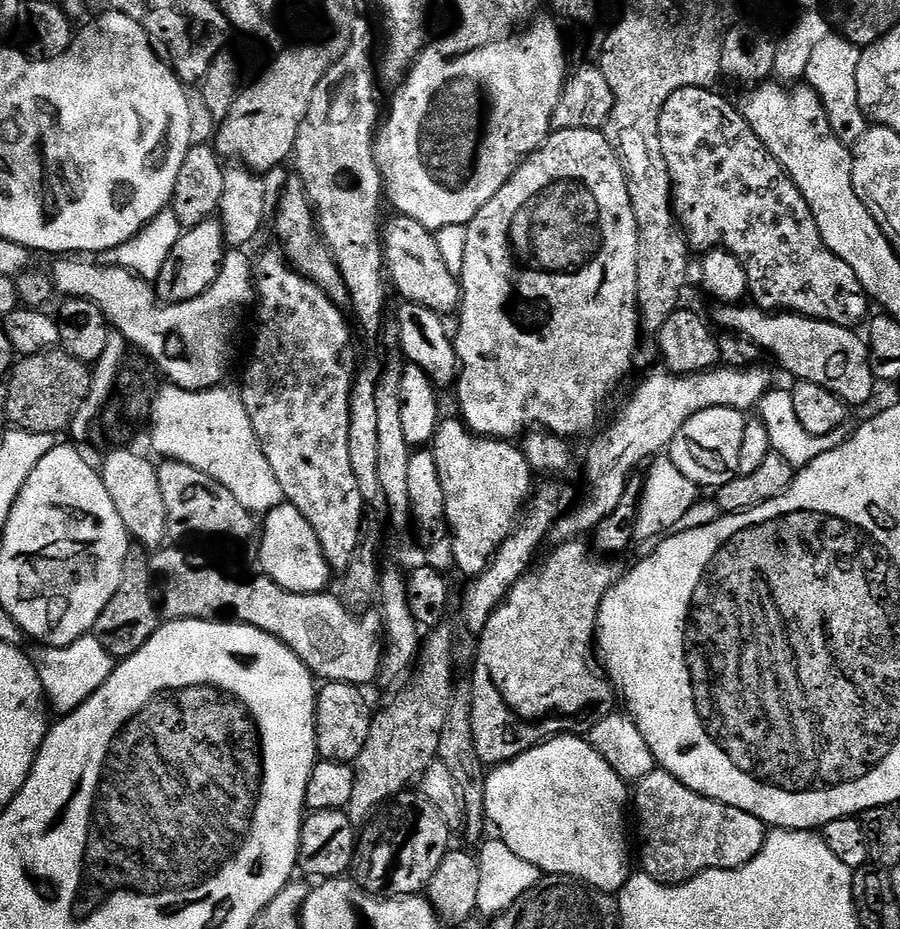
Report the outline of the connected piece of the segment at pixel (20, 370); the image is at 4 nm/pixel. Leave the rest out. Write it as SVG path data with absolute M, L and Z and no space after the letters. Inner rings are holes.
M63 350L39 352L15 361L7 377L6 414L9 425L27 432L60 434L67 429L90 394L93 369Z

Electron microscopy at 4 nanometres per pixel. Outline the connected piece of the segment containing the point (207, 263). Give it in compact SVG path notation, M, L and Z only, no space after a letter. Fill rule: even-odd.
M213 218L193 228L183 229L154 282L156 299L166 304L181 304L198 298L206 290L210 290L210 286L218 278L225 255L224 227L219 219Z

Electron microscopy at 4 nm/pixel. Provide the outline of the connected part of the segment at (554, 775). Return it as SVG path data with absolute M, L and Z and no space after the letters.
M561 734L553 736L551 740L531 748L518 758L509 760L506 764L497 764L487 773L486 798L484 799L484 815L489 821L496 823L499 839L504 840L506 846L518 854L526 862L532 863L541 873L552 875L552 878L571 878L589 888L596 888L599 892L609 894L619 893L624 887L629 876L634 872L634 860L628 857L628 824L630 828L630 816L624 811L630 808L630 788L622 777L608 765L607 760L588 743L587 739L580 734Z

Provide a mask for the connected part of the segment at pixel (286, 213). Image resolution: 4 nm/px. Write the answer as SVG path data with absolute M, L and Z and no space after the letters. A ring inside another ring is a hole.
M293 182L280 196L280 205L276 208L276 236L280 239L279 251L297 272L301 272L306 279L314 281L335 304L344 306L349 303L346 282L332 252L324 243L312 204L299 183Z

